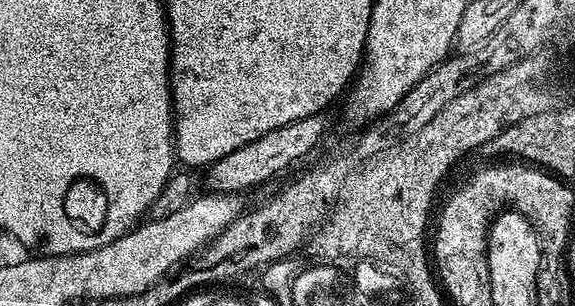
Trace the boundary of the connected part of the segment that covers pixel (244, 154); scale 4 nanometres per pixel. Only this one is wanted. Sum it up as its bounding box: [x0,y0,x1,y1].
[206,111,331,194]

